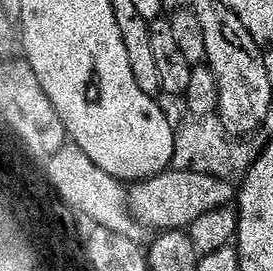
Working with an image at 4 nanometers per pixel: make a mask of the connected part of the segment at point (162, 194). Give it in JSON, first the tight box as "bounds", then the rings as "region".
{"bounds":[129,170,233,232],"region":[[[168,170],[149,180],[138,181],[130,189],[129,199],[130,214],[144,229],[173,232],[187,230],[197,218],[211,210],[228,207],[233,200],[233,188],[231,184],[215,183],[215,180],[204,179],[187,171]]]}

